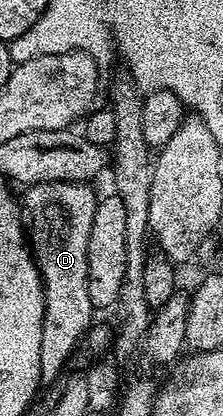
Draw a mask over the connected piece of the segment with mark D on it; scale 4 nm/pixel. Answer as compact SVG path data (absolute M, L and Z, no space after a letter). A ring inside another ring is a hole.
M43 181L40 185L32 185L26 190L27 193L21 197L21 205L29 218L29 244L35 259L35 265L39 268L39 274L43 280L43 294L45 295L45 319L43 320L43 338L41 339L41 378L44 382L51 381L67 365L71 352L80 348L84 335L93 324L93 310L89 299L89 231L93 228L93 211L97 204L97 196L91 190L92 186L87 183L76 183L74 181Z

